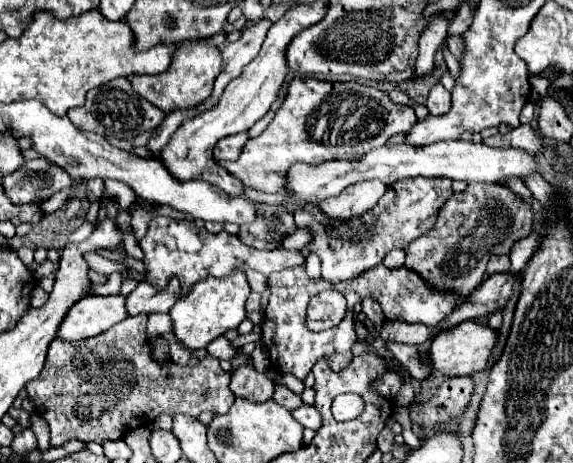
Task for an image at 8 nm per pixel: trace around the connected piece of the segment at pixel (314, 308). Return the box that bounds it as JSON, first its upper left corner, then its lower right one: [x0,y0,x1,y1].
[306,290,346,332]

